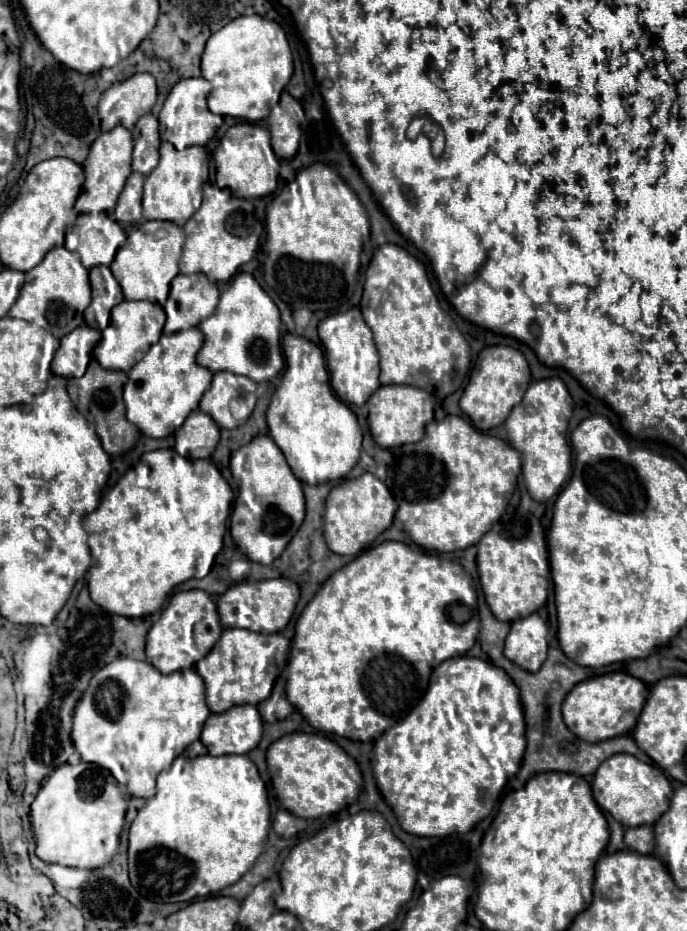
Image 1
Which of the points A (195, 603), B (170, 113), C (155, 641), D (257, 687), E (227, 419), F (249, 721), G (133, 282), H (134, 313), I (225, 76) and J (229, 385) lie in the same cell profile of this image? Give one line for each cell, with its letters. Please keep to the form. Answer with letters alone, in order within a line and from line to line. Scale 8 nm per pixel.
A C
B
D
E J
F
G
H
I

